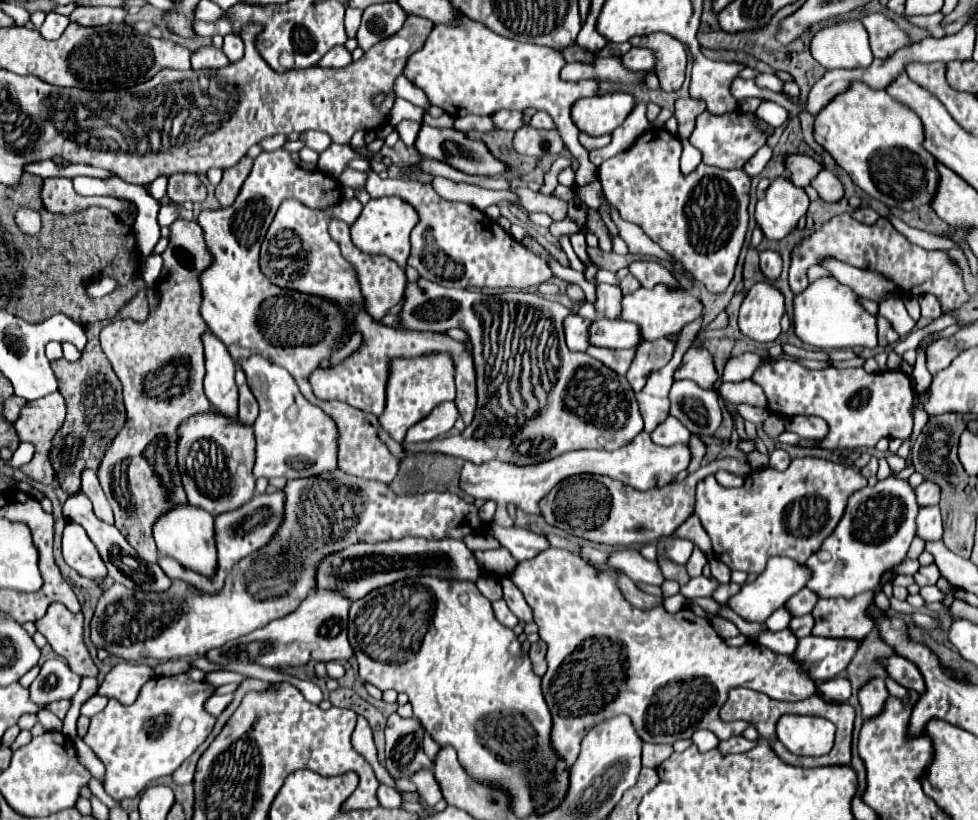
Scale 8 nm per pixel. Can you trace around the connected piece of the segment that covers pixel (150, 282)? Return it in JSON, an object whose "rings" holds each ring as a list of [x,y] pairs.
{"rings":[[[149,255],[140,266],[142,279],[148,286],[153,286],[159,280],[159,276],[163,267],[163,259],[161,255]]]}

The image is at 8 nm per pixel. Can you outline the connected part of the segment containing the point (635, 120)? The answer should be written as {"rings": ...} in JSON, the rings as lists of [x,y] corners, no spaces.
{"rings":[[[643,102],[635,104],[635,108],[627,116],[627,120],[612,133],[611,143],[605,148],[601,148],[601,150],[590,151],[589,160],[595,166],[599,166],[603,160],[607,160],[607,158],[611,158],[611,156],[615,156],[623,152],[625,148],[630,147],[645,130],[651,128],[651,124],[647,122],[645,110],[647,108],[645,108]]]}

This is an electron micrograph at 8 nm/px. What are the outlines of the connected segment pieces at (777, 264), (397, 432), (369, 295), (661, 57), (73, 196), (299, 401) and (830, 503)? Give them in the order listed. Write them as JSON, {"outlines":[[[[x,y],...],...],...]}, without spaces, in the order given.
{"outlines":[[[[763,250],[763,252],[759,254],[759,258],[761,258],[761,270],[763,270],[763,274],[765,274],[769,280],[779,278],[779,274],[781,274],[781,264],[783,264],[781,256],[779,256],[775,250]]],[[[449,352],[423,354],[417,358],[393,358],[389,360],[389,378],[387,378],[387,402],[385,412],[379,416],[379,424],[389,432],[389,436],[401,442],[407,428],[415,424],[409,418],[427,416],[439,402],[455,398],[455,366]]],[[[332,219],[329,224],[329,234],[339,244],[343,258],[347,262],[351,262],[355,272],[357,272],[361,292],[365,299],[366,311],[375,320],[383,318],[385,312],[399,302],[399,298],[401,298],[401,294],[405,290],[405,284],[407,284],[405,272],[393,260],[389,260],[387,256],[369,256],[369,254],[359,252],[359,248],[355,248],[355,244],[351,242],[350,227],[345,222]]],[[[653,32],[651,36],[635,36],[629,42],[633,46],[645,46],[657,52],[655,72],[663,92],[675,92],[681,88],[685,78],[687,58],[685,58],[685,46],[679,40],[667,36],[665,32]]],[[[65,177],[47,178],[41,188],[43,206],[55,214],[77,214],[91,206],[107,208],[115,215],[124,209],[118,209],[118,199],[111,196],[80,196],[72,186],[72,179]]],[[[251,356],[239,364],[247,374],[247,386],[259,404],[259,418],[253,424],[257,440],[257,460],[253,468],[255,478],[283,476],[291,480],[337,470],[339,430],[335,420],[301,396],[293,376],[285,368],[271,364],[261,356]]],[[[803,456],[791,460],[791,466],[783,472],[777,472],[773,468],[753,470],[745,476],[745,484],[739,488],[723,488],[715,480],[715,476],[703,478],[697,484],[695,514],[701,518],[701,524],[711,538],[713,552],[721,562],[725,562],[731,570],[759,574],[765,568],[767,558],[771,556],[787,556],[805,562],[811,554],[815,554],[821,548],[823,540],[835,530],[837,522],[841,520],[851,492],[863,488],[865,484],[867,480],[861,476],[861,472],[849,466],[813,456]]]]}

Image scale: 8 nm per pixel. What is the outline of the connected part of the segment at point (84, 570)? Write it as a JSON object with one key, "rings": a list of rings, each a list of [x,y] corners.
{"rings":[[[67,524],[63,530],[63,558],[85,578],[107,576],[107,568],[95,544],[89,540],[87,532],[79,524]]]}

